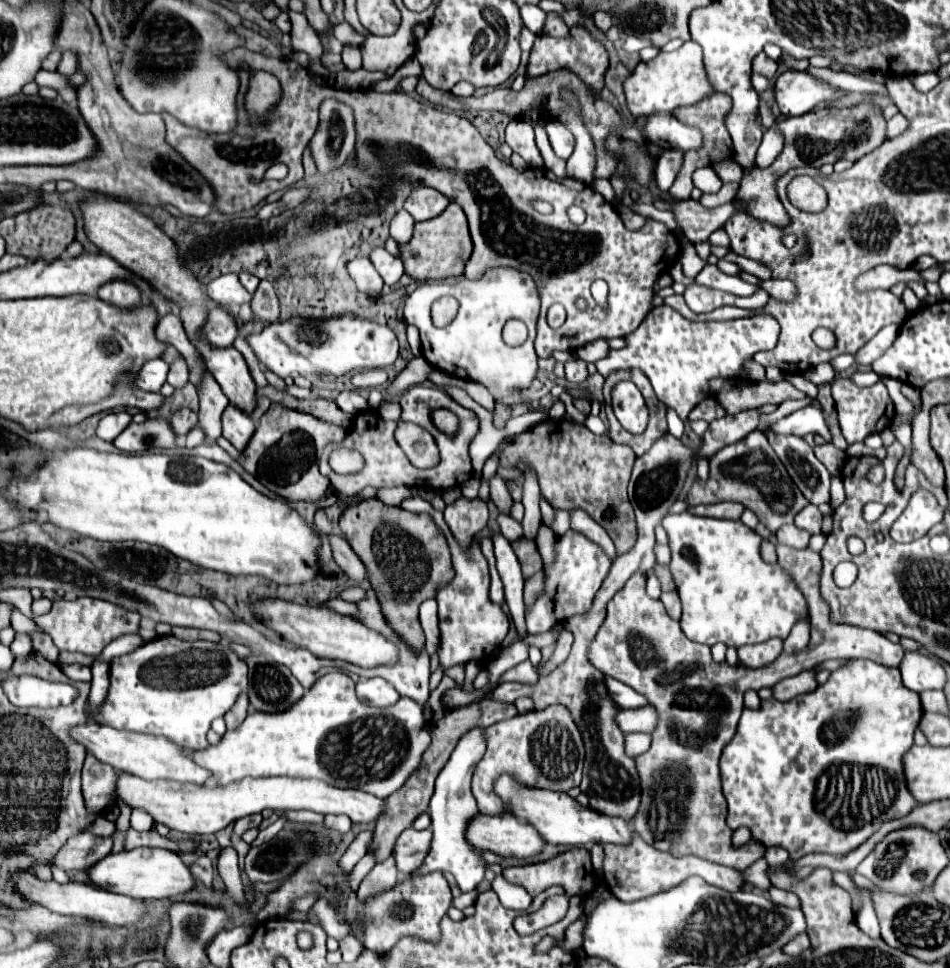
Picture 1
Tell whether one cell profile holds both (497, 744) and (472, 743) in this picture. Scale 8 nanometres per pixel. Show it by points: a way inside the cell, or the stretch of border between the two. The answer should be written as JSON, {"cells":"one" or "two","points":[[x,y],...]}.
{"cells":"two","points":[[479,813],[476,799],[473,797],[471,781],[473,778],[473,771],[476,769],[477,763],[484,757],[487,748],[485,729]]}

